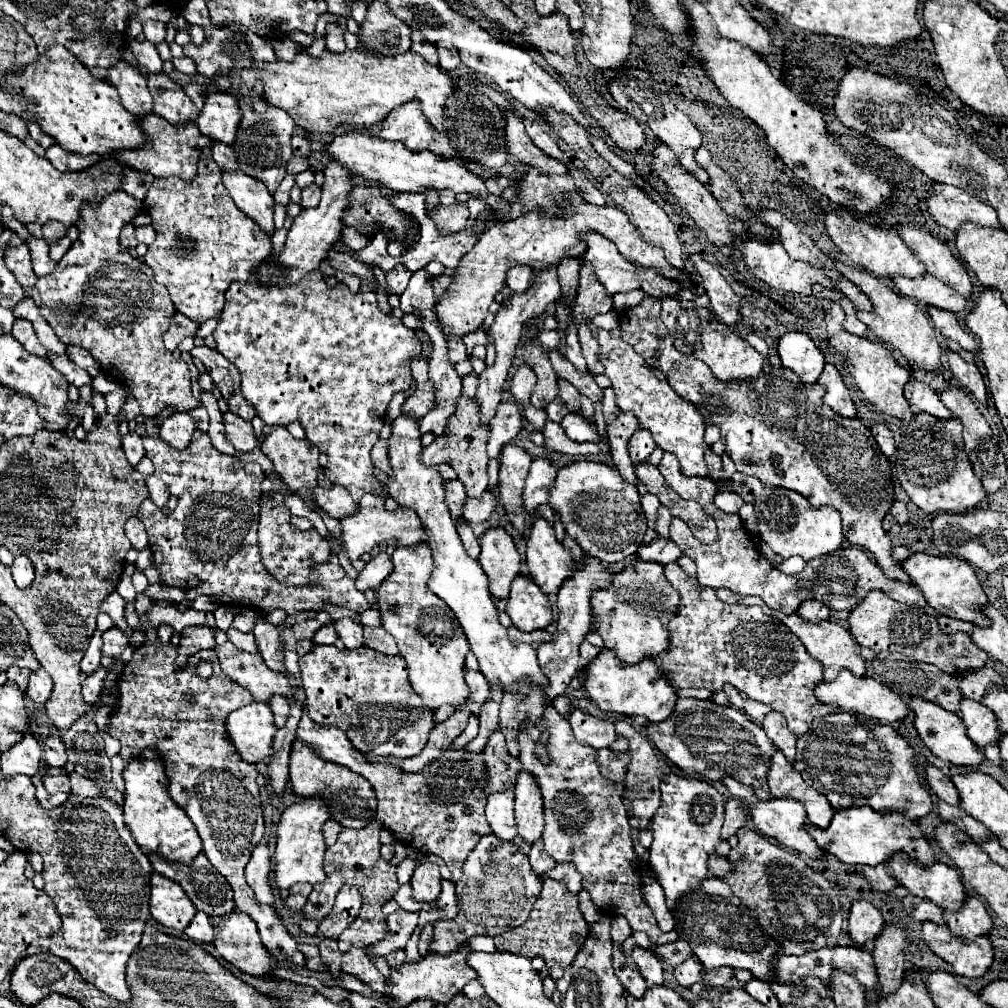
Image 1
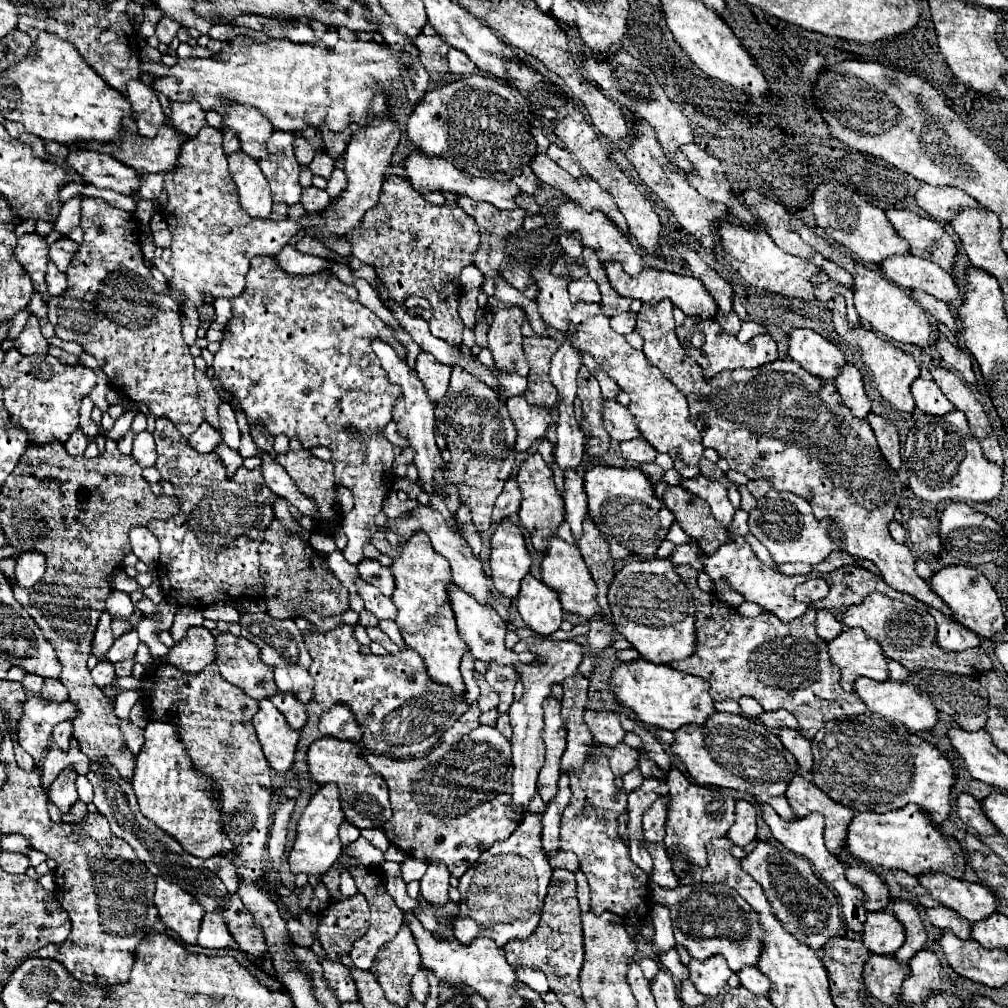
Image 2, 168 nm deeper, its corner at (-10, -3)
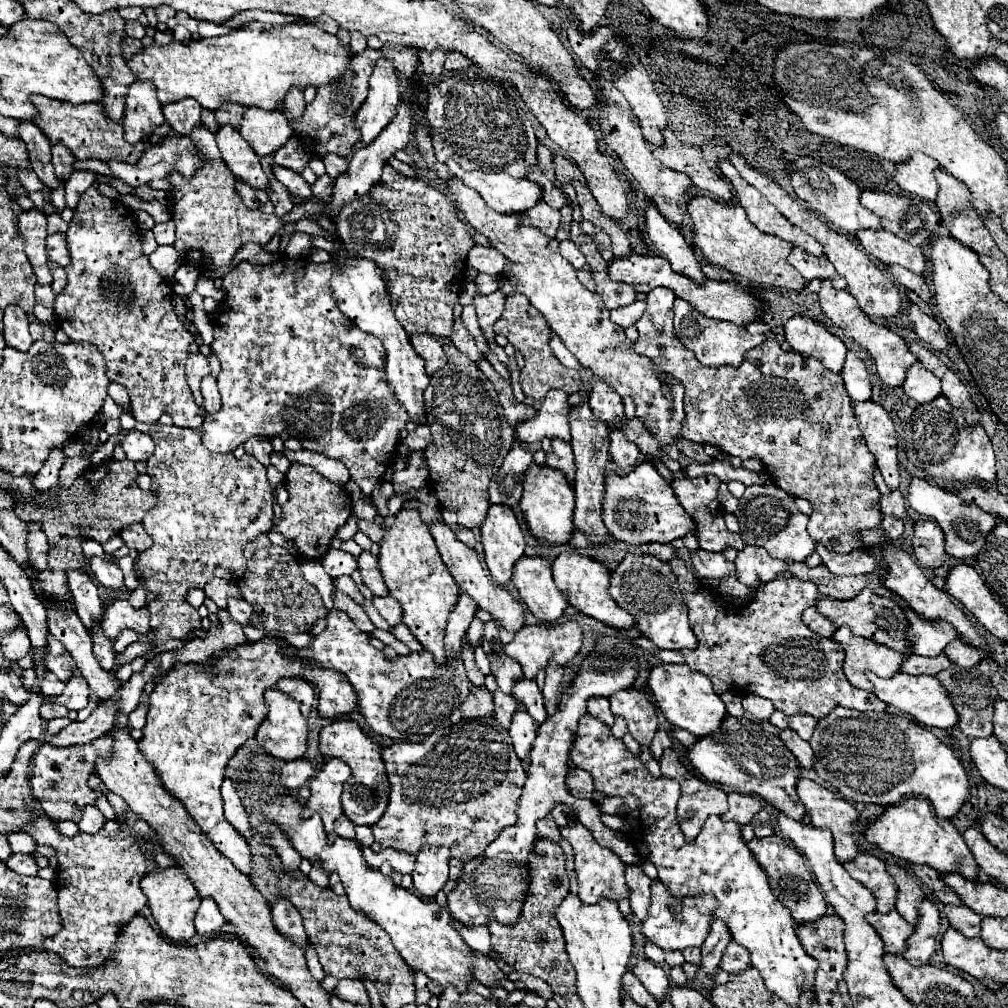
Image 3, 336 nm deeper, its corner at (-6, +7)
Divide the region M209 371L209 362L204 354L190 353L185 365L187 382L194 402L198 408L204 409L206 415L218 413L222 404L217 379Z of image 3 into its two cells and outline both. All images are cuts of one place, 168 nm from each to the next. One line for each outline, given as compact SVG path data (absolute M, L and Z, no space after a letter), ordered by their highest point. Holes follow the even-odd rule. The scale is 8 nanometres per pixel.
M190 353L190 357L187 358L185 365L185 374L189 387L191 387L193 393L194 402L196 402L197 407L200 409L203 407L201 381L203 381L203 377L210 374L209 371L209 362L204 354Z
M210 373L201 381L204 413L206 415L218 413L221 410L221 396L217 389L217 379Z

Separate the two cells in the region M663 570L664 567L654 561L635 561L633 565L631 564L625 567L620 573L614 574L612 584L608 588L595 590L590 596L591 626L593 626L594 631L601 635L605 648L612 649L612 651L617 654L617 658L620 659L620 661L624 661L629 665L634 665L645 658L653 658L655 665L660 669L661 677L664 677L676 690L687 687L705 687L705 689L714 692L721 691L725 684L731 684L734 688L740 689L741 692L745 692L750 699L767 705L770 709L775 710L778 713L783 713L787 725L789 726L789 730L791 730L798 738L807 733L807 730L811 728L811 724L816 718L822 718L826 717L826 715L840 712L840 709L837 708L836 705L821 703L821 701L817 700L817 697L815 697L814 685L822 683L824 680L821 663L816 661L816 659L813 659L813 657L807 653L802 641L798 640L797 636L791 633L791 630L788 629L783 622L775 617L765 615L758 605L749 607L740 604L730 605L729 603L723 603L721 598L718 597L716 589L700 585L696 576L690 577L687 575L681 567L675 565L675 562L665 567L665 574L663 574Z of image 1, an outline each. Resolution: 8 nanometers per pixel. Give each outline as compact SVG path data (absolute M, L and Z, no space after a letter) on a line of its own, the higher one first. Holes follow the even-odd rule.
M635 561L633 565L614 574L608 588L595 590L590 596L591 626L601 635L605 648L612 649L620 661L629 665L637 664L645 658L653 658L669 647L669 621L677 614L680 596L665 578L663 570L664 567L654 561Z
M675 562L665 567L665 578L679 593L680 602L677 614L669 621L669 647L655 655L653 661L659 667L661 677L676 690L700 687L709 691L721 691L725 684L745 692L750 699L767 705L770 709L783 713L789 730L798 738L807 733L816 718L840 712L836 705L821 703L814 694L814 685L824 680L822 666L805 650L791 630L775 617L763 613L758 605L745 606L723 603L716 589L700 585L697 577L690 577Z

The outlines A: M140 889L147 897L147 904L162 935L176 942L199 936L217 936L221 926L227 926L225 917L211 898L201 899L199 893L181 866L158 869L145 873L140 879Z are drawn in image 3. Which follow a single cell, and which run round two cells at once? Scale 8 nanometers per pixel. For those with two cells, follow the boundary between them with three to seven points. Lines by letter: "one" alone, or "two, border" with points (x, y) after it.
A: two, border (201, 899), (193, 918), (196, 933)

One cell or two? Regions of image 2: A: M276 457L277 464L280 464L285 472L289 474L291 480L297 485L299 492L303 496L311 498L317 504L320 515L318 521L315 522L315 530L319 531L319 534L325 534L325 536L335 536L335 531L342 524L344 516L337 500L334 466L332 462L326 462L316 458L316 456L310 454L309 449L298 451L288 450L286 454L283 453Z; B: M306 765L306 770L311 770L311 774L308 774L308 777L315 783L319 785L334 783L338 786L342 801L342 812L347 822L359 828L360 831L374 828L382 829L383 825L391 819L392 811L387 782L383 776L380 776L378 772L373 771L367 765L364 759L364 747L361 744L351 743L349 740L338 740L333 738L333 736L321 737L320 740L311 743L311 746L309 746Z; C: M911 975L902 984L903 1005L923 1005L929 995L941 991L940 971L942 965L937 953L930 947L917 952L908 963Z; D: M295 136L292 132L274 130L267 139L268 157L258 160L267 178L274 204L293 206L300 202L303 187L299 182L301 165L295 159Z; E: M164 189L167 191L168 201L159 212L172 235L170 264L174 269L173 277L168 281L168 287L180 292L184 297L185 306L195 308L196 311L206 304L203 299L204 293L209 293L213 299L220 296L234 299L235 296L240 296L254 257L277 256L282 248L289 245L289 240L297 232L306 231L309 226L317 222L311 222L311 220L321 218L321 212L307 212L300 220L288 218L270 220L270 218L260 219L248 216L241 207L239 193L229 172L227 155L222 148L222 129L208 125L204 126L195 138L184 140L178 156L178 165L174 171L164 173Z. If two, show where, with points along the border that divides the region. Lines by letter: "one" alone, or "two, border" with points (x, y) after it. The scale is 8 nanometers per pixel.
A: one
B: one
C: one
D: one
E: one

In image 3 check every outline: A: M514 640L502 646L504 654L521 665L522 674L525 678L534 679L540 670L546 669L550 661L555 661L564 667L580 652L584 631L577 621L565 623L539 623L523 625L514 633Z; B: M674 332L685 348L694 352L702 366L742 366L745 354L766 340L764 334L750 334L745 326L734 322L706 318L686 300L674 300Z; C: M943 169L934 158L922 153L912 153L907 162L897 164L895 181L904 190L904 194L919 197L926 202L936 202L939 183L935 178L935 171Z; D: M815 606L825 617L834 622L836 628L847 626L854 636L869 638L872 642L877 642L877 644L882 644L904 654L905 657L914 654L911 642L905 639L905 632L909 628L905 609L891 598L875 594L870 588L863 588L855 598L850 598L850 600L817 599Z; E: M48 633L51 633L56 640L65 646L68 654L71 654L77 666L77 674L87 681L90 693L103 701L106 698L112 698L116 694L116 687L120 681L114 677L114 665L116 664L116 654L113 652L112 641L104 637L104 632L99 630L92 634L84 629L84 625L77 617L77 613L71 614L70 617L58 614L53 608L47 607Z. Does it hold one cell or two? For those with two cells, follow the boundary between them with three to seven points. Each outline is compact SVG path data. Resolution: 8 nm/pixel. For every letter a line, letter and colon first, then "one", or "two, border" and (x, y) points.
A: one
B: one
C: one
D: one
E: two, border (91, 634), (94, 658), (102, 667), (113, 671)

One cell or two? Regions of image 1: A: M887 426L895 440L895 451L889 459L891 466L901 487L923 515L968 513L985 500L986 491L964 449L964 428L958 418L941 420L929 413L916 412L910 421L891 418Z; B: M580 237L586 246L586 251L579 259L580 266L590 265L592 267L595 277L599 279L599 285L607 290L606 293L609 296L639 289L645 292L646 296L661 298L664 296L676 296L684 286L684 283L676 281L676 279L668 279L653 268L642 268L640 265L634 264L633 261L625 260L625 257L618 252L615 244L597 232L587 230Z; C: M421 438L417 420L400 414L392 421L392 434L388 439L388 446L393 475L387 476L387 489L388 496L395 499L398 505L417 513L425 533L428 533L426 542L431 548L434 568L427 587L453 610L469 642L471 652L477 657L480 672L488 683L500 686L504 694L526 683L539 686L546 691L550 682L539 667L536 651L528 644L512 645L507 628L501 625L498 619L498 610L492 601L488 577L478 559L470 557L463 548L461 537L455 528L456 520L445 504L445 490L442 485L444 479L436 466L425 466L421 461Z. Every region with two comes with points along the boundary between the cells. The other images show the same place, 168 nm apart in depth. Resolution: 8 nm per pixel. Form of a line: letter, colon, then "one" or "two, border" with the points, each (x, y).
A: one
B: one
C: one

